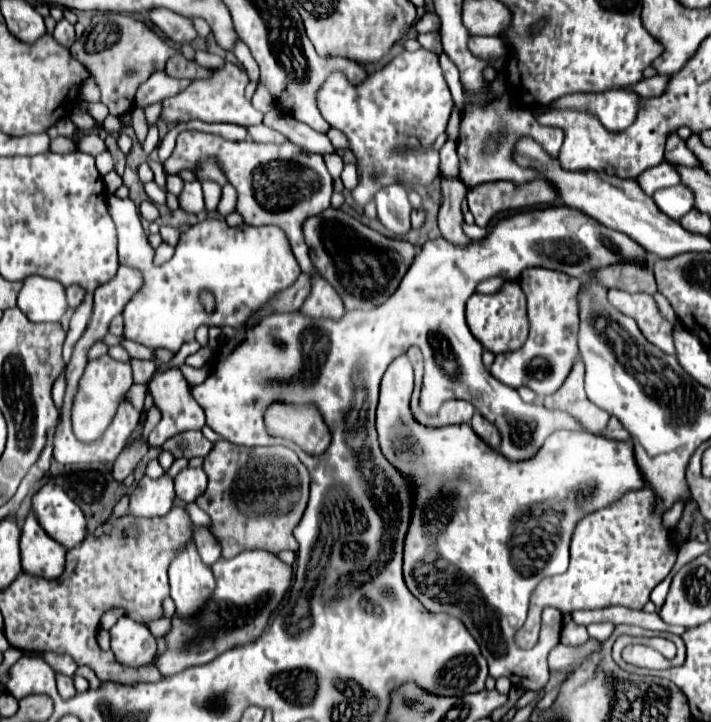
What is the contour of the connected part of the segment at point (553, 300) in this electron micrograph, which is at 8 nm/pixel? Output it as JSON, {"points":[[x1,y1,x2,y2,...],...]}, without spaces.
{"points":[[526,268,520,276,520,286,528,300,528,322,530,322,530,334,522,348,514,352,498,354,494,360,494,366,490,366,490,372,494,368,494,378,500,382,520,388,528,386,534,390,540,398,554,394,570,374,574,362,578,360,580,352,576,346,578,336,578,288,580,280,566,276,564,272,550,272,548,268]]}

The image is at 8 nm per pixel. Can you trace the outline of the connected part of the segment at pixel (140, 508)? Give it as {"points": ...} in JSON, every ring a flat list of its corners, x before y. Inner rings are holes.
{"points":[[168,474,152,480,144,476,130,496,130,514,132,516,164,516,174,502,174,480]]}

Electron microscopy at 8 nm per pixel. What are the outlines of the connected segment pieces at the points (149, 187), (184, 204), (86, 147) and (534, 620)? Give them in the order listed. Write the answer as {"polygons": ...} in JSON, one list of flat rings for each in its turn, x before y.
{"polygons":[[[146,182,146,184,144,184,144,190,146,190,148,198,150,198,154,204,166,204,166,194,156,186,156,182]],[[186,182,184,184,184,192,180,196,180,208,190,212,190,214,198,214,204,210,204,198,202,198,200,182]],[[88,132,86,136,80,138,78,150,80,150,80,152,86,152,86,154,90,154,90,156,98,156,98,154,106,152,106,144,104,144,104,140,102,140,96,132]],[[646,486,640,490,628,492,614,506,602,508,586,516,582,522,578,522,572,536,572,546,570,546,570,566,564,574,544,578,534,588,530,596,528,618,514,636,518,648,532,648,536,644,538,632,540,632,540,614,544,606,554,606,562,612,576,612,576,610,604,608,611,605,628,606,628,608,640,610,648,602,652,588,660,584,670,573,677,558,677,551,669,542,669,530,663,526,660,516,652,514,652,504,654,504,654,496,650,487]]]}

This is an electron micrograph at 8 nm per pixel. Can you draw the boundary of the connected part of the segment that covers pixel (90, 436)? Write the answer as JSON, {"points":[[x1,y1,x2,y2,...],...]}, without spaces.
{"points":[[100,356,96,360,90,360,86,364,86,370,78,382,78,392,74,398,74,406,72,406,72,430,74,436,80,442,92,442,98,440,104,430,111,423,119,402,124,400,126,392,130,390,130,386,134,384,132,380,132,368,126,362,118,362,110,356]]}

